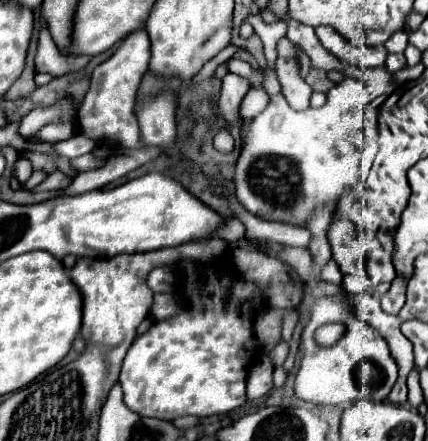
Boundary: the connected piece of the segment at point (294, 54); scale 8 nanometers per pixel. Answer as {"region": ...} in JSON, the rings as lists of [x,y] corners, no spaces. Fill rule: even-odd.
{"region":[[[282,38],[282,40],[278,42],[278,57],[299,59],[297,50],[294,50],[294,46],[292,46],[292,42],[290,42],[288,38]]]}

